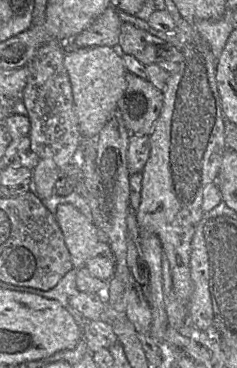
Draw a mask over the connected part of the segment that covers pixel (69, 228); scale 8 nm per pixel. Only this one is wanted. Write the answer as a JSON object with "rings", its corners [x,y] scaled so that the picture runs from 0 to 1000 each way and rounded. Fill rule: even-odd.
{"rings":[[[249,554],[228,587],[295,688],[308,731],[359,723],[426,652],[414,620],[300,554]]]}

